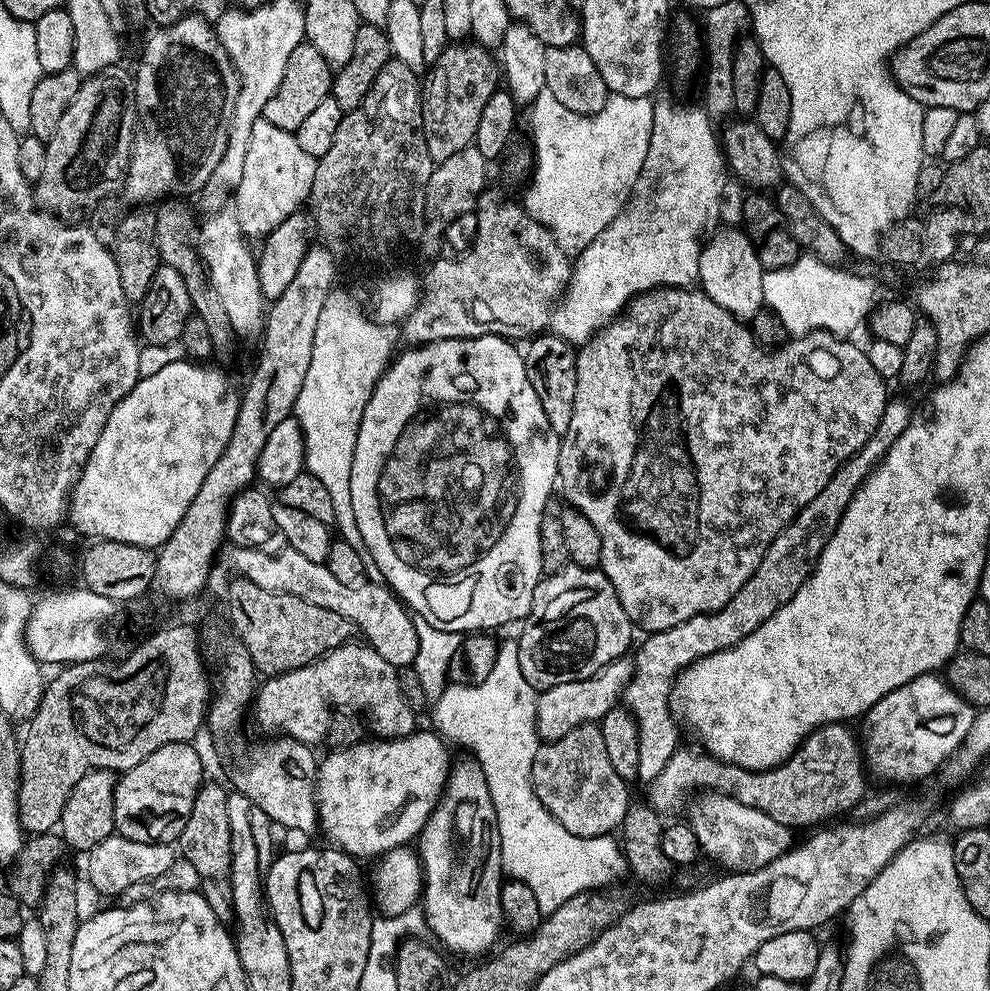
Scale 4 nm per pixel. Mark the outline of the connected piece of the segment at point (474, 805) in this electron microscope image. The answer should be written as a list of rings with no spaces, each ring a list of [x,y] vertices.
[[[475,758],[460,760],[457,764],[455,761],[449,767],[444,793],[440,795],[440,801],[430,814],[426,826],[420,831],[419,844],[420,865],[424,867],[422,911],[427,931],[429,933],[432,931],[441,940],[439,943],[445,949],[448,947],[450,951],[457,952],[460,956],[487,957],[497,947],[496,939],[500,936],[500,928],[505,927],[500,905],[502,865],[500,835],[494,802],[490,798],[490,786],[486,786],[486,774]]]

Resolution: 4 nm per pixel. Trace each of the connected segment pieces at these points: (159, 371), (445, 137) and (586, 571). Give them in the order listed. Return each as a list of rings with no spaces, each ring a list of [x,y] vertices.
[[[187,358],[172,360],[169,364],[161,363],[149,376],[141,376],[140,381],[126,394],[126,398],[119,400],[112,407],[112,413],[106,418],[102,426],[102,432],[98,434],[98,440],[94,442],[94,448],[72,487],[72,495],[68,497],[67,519],[72,519],[72,524],[84,536],[92,536],[96,540],[113,540],[114,542],[126,542],[143,548],[159,549],[161,544],[167,542],[170,534],[178,526],[178,522],[186,514],[190,502],[194,502],[194,494],[202,487],[210,466],[218,462],[222,456],[222,450],[226,450],[226,442],[230,440],[230,434],[234,430],[234,422],[238,418],[240,409],[240,396],[228,389],[228,380],[213,365],[208,362],[193,362]]]
[[[475,42],[449,43],[444,53],[431,65],[428,81],[422,84],[420,127],[424,129],[426,150],[433,162],[439,162],[475,141],[478,121],[490,94],[502,84],[501,65],[489,49]]]
[[[571,562],[562,570],[541,578],[534,590],[530,614],[524,617],[522,627],[524,629],[518,635],[518,662],[522,666],[522,674],[526,674],[526,682],[537,690],[598,675],[608,664],[623,657],[628,647],[633,647],[634,625],[626,610],[622,610],[622,602],[618,602],[618,594],[610,578],[595,568],[580,568]]]

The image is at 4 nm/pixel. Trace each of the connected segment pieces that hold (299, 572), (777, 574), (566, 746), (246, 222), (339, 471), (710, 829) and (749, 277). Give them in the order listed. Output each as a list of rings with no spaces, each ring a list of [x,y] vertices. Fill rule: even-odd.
[[[232,546],[229,549],[224,556],[224,564],[233,568],[237,577],[254,582],[254,586],[262,586],[262,590],[285,592],[314,606],[326,606],[326,610],[342,614],[342,618],[351,622],[358,629],[359,635],[361,632],[365,636],[361,637],[398,670],[414,664],[416,647],[420,640],[420,632],[418,627],[416,628],[417,621],[383,583],[361,582],[356,586],[342,586],[342,582],[338,582],[338,578],[330,574],[327,566],[310,562],[310,558],[287,546],[275,554],[261,552],[259,548]]]
[[[896,398],[889,399],[882,418],[876,427],[876,433],[868,439],[866,446],[854,453],[834,473],[830,478],[830,482],[826,482],[826,486],[822,486],[822,494],[818,494],[818,498],[814,498],[814,502],[810,502],[806,507],[801,508],[791,522],[774,538],[774,542],[766,550],[764,557],[760,559],[760,564],[754,570],[754,574],[742,586],[742,590],[738,590],[738,594],[734,594],[734,598],[730,598],[730,602],[725,608],[719,608],[715,614],[695,616],[665,632],[649,635],[647,637],[648,641],[640,649],[638,649],[639,647],[635,649],[635,652],[637,652],[636,654],[634,652],[635,668],[633,676],[630,677],[628,685],[624,688],[622,700],[629,711],[636,716],[638,734],[644,732],[644,752],[652,752],[652,748],[664,748],[664,752],[670,752],[672,755],[676,753],[678,747],[676,739],[679,738],[681,729],[678,727],[676,717],[672,715],[672,707],[668,705],[668,700],[672,696],[673,680],[681,675],[682,670],[687,669],[688,665],[693,664],[695,660],[700,660],[703,656],[709,656],[715,652],[721,652],[724,648],[735,648],[738,642],[742,642],[742,638],[746,638],[754,630],[758,630],[761,622],[773,616],[783,604],[790,602],[790,598],[799,588],[807,585],[808,575],[816,567],[817,558],[822,554],[826,542],[834,534],[834,530],[840,521],[840,515],[846,510],[846,506],[860,489],[865,476],[883,460],[884,454],[888,452],[892,443],[902,434],[902,430],[906,430],[909,423],[910,415],[908,416],[907,402],[896,400]]]
[[[595,723],[579,725],[556,741],[543,743],[535,754],[531,776],[532,789],[543,808],[556,821],[561,822],[570,834],[579,837],[598,837],[613,833],[614,828],[619,829],[623,825],[628,807],[632,803],[632,797],[628,794],[629,783],[615,773],[614,766],[607,757],[601,730]]]
[[[262,118],[250,130],[250,146],[246,146],[246,162],[242,178],[234,190],[234,211],[245,236],[267,238],[290,214],[301,211],[312,194],[317,157],[306,154],[298,146],[295,135],[278,126],[270,126]]]
[[[354,302],[352,312],[348,312],[348,320],[318,320],[318,330],[314,330],[314,344],[312,357],[310,358],[310,368],[306,370],[306,382],[302,382],[302,390],[298,390],[298,398],[296,399],[296,407],[294,409],[294,419],[300,433],[304,435],[304,466],[314,478],[318,478],[318,482],[322,482],[322,486],[326,486],[326,490],[330,490],[330,502],[334,502],[334,514],[336,515],[335,531],[338,533],[339,539],[346,542],[346,546],[351,546],[354,549],[354,554],[358,554],[358,559],[362,561],[362,570],[365,577],[372,578],[377,575],[376,563],[370,554],[370,550],[366,550],[366,542],[362,542],[362,534],[358,530],[358,522],[354,522],[354,505],[350,502],[350,466],[354,462],[354,446],[358,438],[358,426],[362,422],[362,414],[366,402],[370,402],[370,394],[375,390],[376,384],[380,381],[380,376],[385,368],[388,367],[393,359],[394,351],[392,352],[392,332],[393,329],[386,324],[377,324],[372,319],[371,315],[365,314],[359,303]]]
[[[703,791],[689,803],[688,823],[698,838],[701,851],[724,866],[725,871],[753,872],[769,865],[793,847],[793,831],[786,824],[774,822],[768,814],[746,806],[737,799],[722,795],[720,792]]]
[[[734,238],[728,244],[726,255],[722,253],[720,243],[711,242],[705,243],[702,247],[699,287],[727,312],[745,322],[749,321],[754,314],[763,309],[766,302],[762,290],[762,278],[766,273],[761,266],[759,251],[751,241],[740,242]]]

